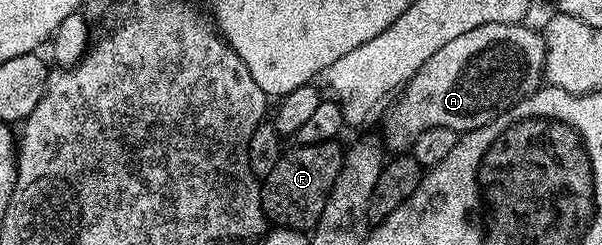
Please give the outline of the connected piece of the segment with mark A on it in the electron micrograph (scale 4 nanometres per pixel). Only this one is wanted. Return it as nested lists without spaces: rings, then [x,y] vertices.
[[[516,22],[480,24],[480,28],[472,28],[472,32],[464,32],[464,36],[456,36],[456,40],[444,44],[436,56],[428,56],[428,60],[393,99],[394,107],[386,114],[385,145],[390,150],[394,149],[394,152],[406,152],[421,134],[428,132],[428,128],[443,126],[459,132],[475,130],[505,114],[529,94],[535,94],[544,82],[546,40],[539,31],[537,34],[532,27],[526,25]]]

